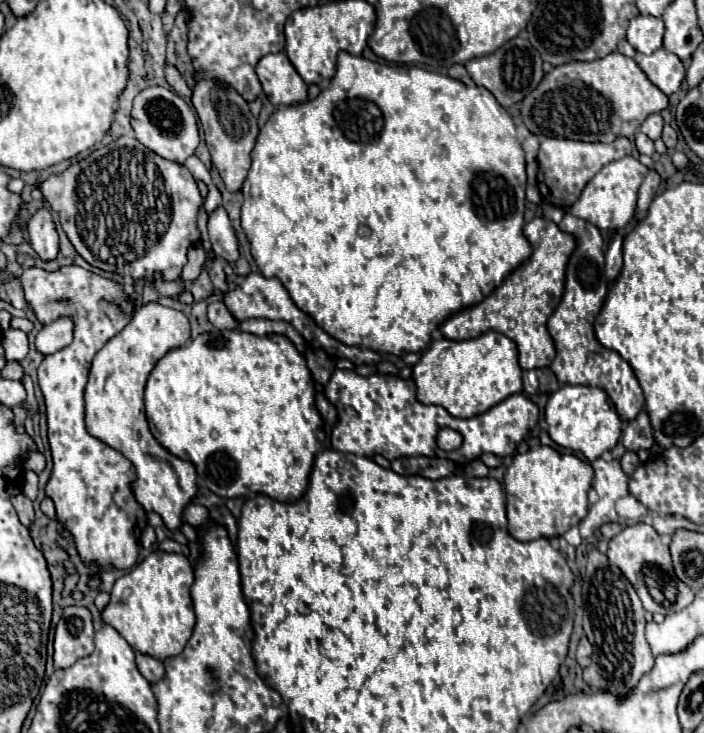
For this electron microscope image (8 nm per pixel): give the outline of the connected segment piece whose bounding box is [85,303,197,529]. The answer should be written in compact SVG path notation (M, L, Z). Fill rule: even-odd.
M161 303L141 305L129 325L97 351L89 371L89 383L85 387L87 431L133 463L135 481L131 489L135 499L145 511L159 513L169 529L177 529L181 525L183 509L197 493L195 469L189 461L173 457L151 435L143 407L143 389L155 363L167 351L185 345L189 333L189 319L181 311Z

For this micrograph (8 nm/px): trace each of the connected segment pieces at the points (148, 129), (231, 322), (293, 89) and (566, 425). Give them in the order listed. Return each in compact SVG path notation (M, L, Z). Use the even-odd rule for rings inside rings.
M147 87L133 99L131 127L139 143L175 163L185 163L185 159L191 157L199 145L199 127L195 113L175 91L167 87Z
M217 301L217 303L209 305L209 321L217 329L237 329L239 327L239 321L227 311L223 301Z
M285 53L265 55L257 65L257 75L263 93L273 105L295 105L307 101L307 85Z
M563 385L549 395L545 405L545 421L549 425L549 437L567 449L581 451L589 461L601 457L603 451L615 447L621 437L621 419L609 401L607 393L599 387Z

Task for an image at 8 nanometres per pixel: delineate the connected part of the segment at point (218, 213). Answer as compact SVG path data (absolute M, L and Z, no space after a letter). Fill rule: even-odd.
M217 207L215 211L209 213L207 231L209 231L209 241L213 247L213 253L217 257L223 257L229 263L239 259L235 231L233 231L233 225L231 225L227 211L223 207Z

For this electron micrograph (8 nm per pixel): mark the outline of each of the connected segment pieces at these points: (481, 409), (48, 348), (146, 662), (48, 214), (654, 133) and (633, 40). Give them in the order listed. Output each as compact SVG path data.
M487 331L467 341L433 341L413 367L417 399L425 405L441 405L453 417L463 419L481 415L509 395L521 393L521 375L523 369L517 361L517 345L509 337L495 331Z
M61 317L49 325L45 325L37 337L35 337L35 347L41 355L51 355L61 351L73 341L73 321L67 317Z
M137 653L135 655L135 661L137 661L137 669L139 673L149 681L149 683L155 683L159 679L163 679L165 675L165 669L163 669L163 663L155 657L149 657L145 653Z
M41 207L31 215L27 223L27 233L29 233L31 247L37 251L37 255L43 261L51 261L57 257L59 235L55 229L53 211L49 207Z
M659 113L649 115L649 117L643 121L641 131L643 131L649 139L653 139L653 141L655 141L657 137L661 137L661 131L663 131L663 117L661 117Z
M635 17L627 27L627 41L639 53L653 53L663 43L663 19L659 17Z

